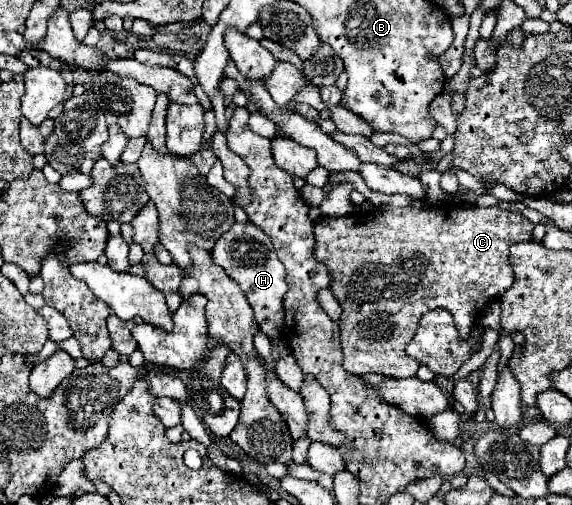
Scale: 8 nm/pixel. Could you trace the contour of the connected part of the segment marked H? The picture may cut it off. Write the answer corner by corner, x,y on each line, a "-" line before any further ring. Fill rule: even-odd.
235,222
233,228
229,232
225,232
225,236
221,236
215,244
215,248
211,250
211,256
213,260
241,286
241,290
245,292
249,304
253,306
255,310
255,318
261,326
261,332
265,336
269,336
271,340
279,338
281,336
281,328
285,324
285,310
283,310
283,296
287,292
287,284
285,284
285,268
283,264
279,262
275,250
271,248
269,244
269,236
257,228
255,224
247,222
247,224
239,224
-
237,242
251,242
243,252
239,252
237,248
233,250
233,246
237,246

